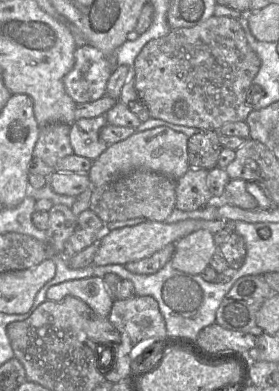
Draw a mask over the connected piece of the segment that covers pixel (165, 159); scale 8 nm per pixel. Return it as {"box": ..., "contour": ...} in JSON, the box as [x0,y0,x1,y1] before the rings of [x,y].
{"box":[88,126,190,188],"contour":[[[160,126],[136,132],[112,145],[109,145],[93,162],[88,176],[91,188],[103,187],[115,179],[135,170],[149,170],[168,176],[175,181],[190,168],[188,163],[188,136],[173,129]]]}

